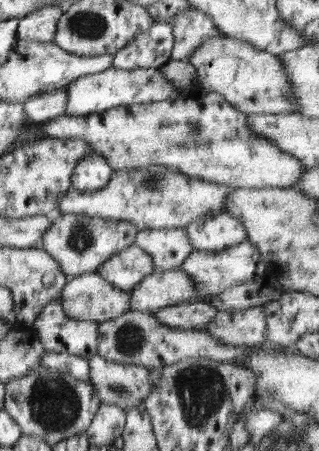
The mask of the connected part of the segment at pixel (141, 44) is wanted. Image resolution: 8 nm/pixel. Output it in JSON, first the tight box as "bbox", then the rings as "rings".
{"bbox":[113,21,174,70],"rings":[[[158,21],[148,32],[129,41],[113,56],[113,67],[123,70],[159,68],[171,59],[174,45],[170,21]]]}

